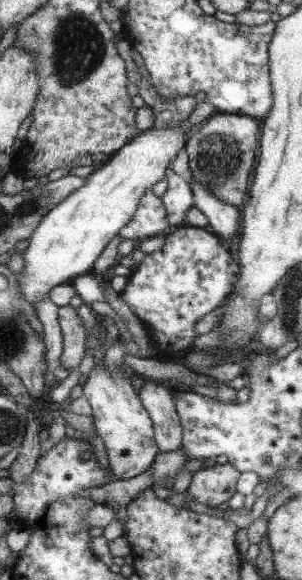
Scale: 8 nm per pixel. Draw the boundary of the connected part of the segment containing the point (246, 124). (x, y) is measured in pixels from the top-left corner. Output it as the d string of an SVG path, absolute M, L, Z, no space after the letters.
M215 112L186 141L189 156L186 176L221 201L241 209L249 198L253 171L260 155L260 121L245 115Z

